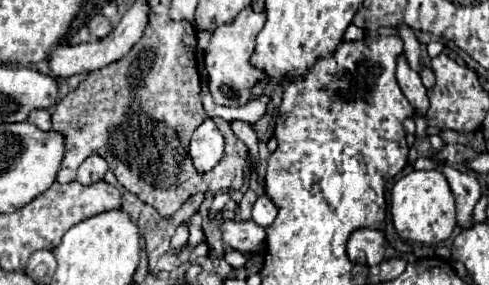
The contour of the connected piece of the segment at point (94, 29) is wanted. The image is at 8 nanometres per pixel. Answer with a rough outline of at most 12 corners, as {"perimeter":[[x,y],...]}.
{"perimeter":[[104,16],[88,20],[92,38],[104,38],[110,34],[110,22]]}

